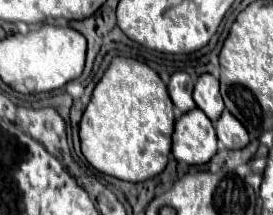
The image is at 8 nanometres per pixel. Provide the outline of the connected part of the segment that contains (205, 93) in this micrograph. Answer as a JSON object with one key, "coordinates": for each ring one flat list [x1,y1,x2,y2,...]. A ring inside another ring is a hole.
{"coordinates":[[203,73,197,79,195,89,193,89,193,101,197,103,197,107,201,111,205,111,205,115,213,123,217,121,217,117,225,109,223,99,221,99,221,93,219,93,219,81,213,75,209,75,209,73]]}

